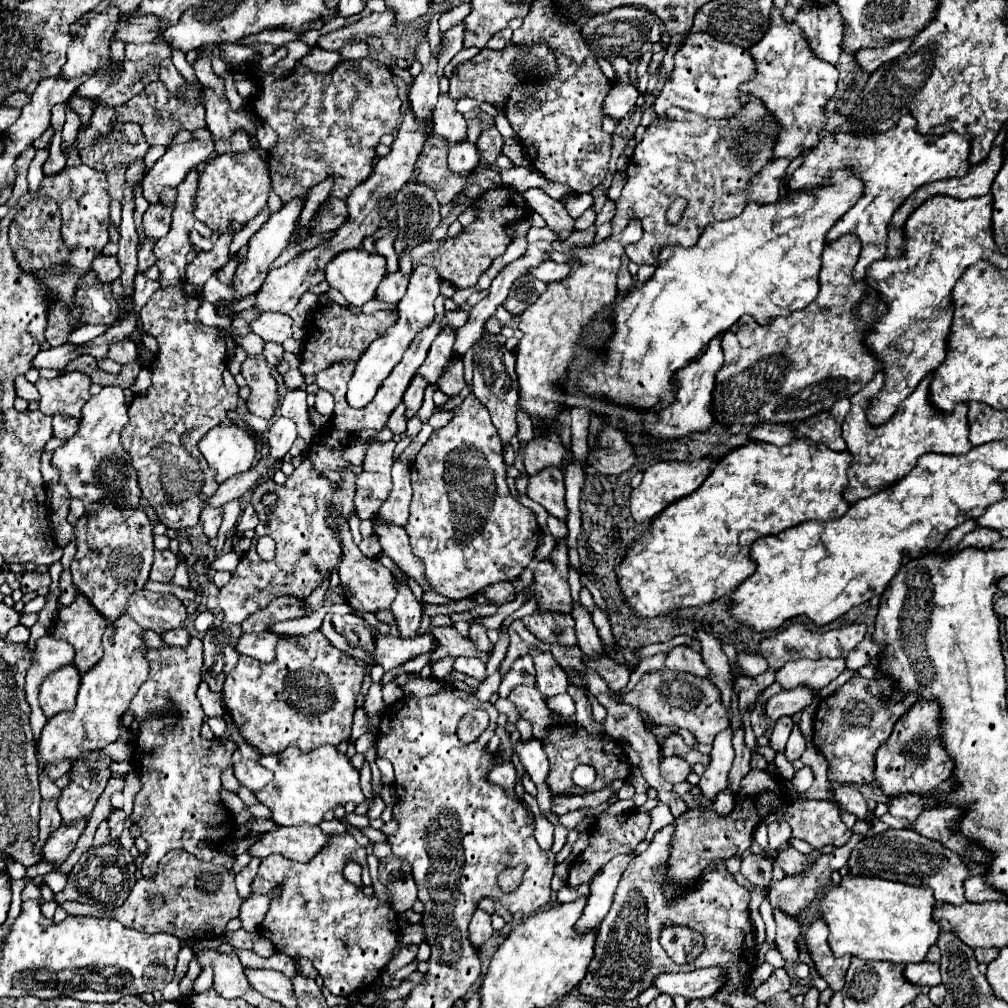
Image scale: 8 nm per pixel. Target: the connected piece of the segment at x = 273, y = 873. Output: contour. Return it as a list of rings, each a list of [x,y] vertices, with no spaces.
[[[349,832],[331,834],[327,848],[307,864],[287,860],[279,854],[263,858],[251,884],[255,894],[271,894],[279,888],[261,922],[261,934],[273,942],[277,952],[295,960],[309,958],[333,996],[349,996],[373,984],[391,960],[399,936],[399,916],[391,904],[381,902],[377,896],[365,896],[361,886],[351,884],[343,876],[349,860],[361,864],[363,886],[369,886],[371,876],[365,848]]]

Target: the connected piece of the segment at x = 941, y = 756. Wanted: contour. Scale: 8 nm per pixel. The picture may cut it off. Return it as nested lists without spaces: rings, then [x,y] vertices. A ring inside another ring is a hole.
[[[933,700],[917,702],[911,706],[909,712],[897,720],[893,734],[877,750],[875,756],[875,782],[887,796],[931,792],[951,776],[951,770],[953,762],[945,754],[939,740],[939,706]]]

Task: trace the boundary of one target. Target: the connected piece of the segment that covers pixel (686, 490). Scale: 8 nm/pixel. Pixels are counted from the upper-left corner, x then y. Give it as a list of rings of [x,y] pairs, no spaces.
[[[665,460],[665,462],[657,462],[657,464],[649,466],[643,472],[641,484],[629,496],[631,516],[635,518],[635,522],[651,522],[653,516],[657,516],[667,504],[671,504],[671,502],[691,494],[693,490],[697,490],[703,484],[703,480],[707,478],[709,472],[711,472],[711,466],[705,460],[699,460],[699,462]]]

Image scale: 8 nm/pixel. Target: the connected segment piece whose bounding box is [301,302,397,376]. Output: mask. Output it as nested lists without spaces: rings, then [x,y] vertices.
[[[335,302],[315,308],[311,316],[307,318],[307,338],[305,338],[305,350],[301,354],[303,376],[317,374],[321,372],[321,368],[327,368],[339,360],[347,360],[347,358],[359,360],[359,356],[367,350],[367,346],[379,336],[383,336],[383,332],[391,324],[395,324],[395,320],[397,320],[395,310],[381,310],[381,312],[367,316],[363,312],[355,312]]]

